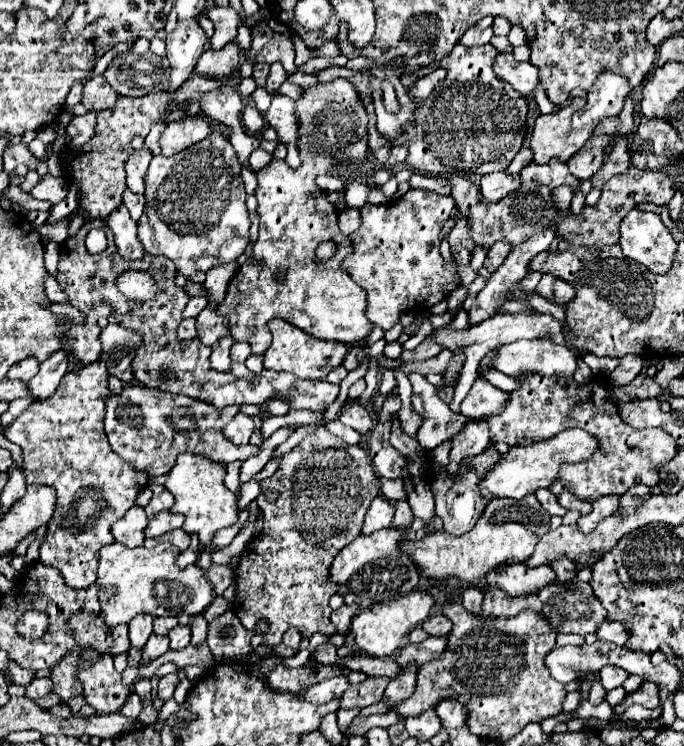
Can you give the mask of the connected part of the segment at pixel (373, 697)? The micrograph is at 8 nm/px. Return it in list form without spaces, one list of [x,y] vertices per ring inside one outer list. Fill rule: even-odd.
[[[377,676],[377,678],[367,678],[361,684],[349,686],[345,696],[341,696],[341,708],[365,708],[369,704],[383,700],[383,692],[387,684],[389,678]]]

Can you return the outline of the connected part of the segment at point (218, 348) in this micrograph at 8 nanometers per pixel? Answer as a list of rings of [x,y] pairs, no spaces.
[[[225,336],[221,338],[217,344],[213,344],[213,354],[211,354],[211,366],[219,372],[229,372],[231,366],[231,358],[229,358],[229,350],[233,346],[233,338]]]

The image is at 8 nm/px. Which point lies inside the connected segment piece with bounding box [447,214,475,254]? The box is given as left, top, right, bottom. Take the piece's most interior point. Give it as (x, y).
(459, 239)

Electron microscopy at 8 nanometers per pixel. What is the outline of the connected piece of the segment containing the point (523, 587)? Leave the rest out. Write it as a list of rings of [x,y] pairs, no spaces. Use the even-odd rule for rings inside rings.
[[[515,564],[513,568],[505,568],[505,572],[501,572],[501,576],[497,576],[497,572],[491,570],[485,580],[491,584],[497,584],[511,596],[519,596],[519,594],[527,594],[527,592],[537,592],[537,590],[545,588],[547,584],[551,584],[555,578],[557,576],[549,566],[525,568],[521,564]]]

